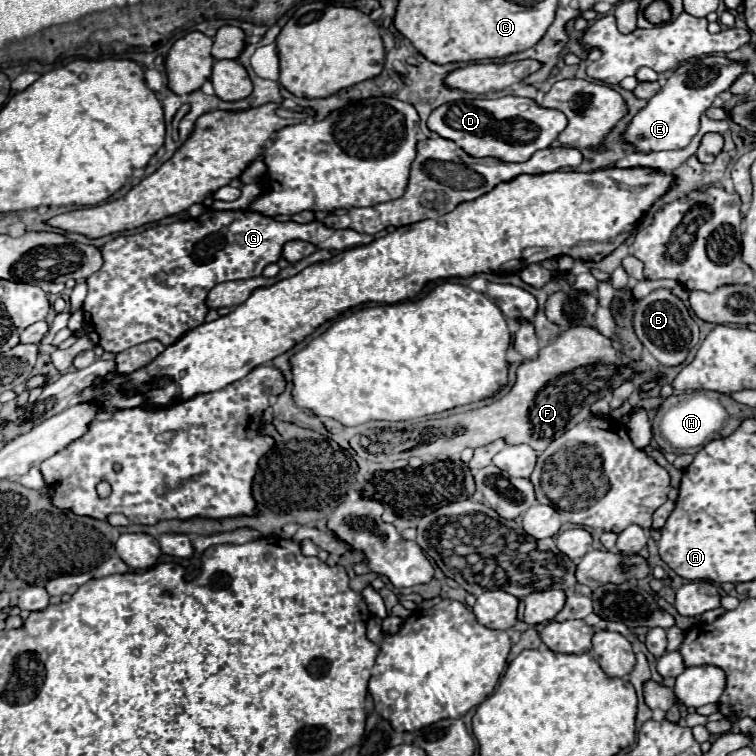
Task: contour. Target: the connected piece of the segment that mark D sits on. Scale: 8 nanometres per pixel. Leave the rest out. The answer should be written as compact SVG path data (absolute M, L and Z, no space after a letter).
M505 96L505 98L475 98L457 100L435 108L427 126L441 138L457 142L469 156L493 156L503 162L527 162L537 150L549 148L551 142L565 130L567 118L559 110L543 108L531 98Z

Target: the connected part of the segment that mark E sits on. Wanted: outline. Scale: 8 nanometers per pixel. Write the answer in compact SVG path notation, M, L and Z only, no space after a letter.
M705 56L695 62L681 64L667 84L655 94L647 106L633 118L625 134L627 142L633 142L637 150L677 150L685 148L699 130L699 116L711 106L711 102L745 72L745 64L727 56Z

